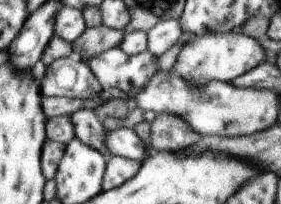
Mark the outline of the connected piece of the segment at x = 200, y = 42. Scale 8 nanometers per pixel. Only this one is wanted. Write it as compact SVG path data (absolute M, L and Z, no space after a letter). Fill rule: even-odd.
M240 32L207 34L192 37L186 43L182 43L172 65L172 71L178 78L192 81L192 83L214 80L228 82L240 77L242 73L250 71L265 60L264 49L258 45L257 41Z

